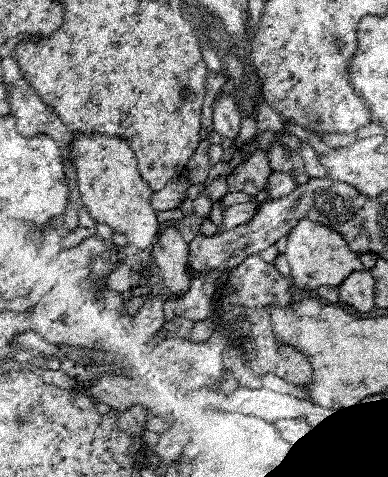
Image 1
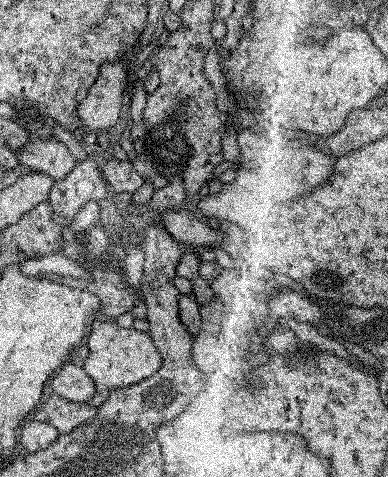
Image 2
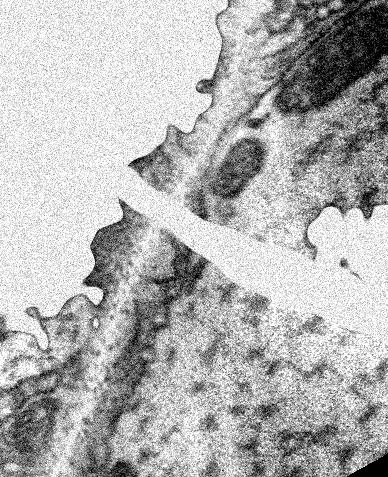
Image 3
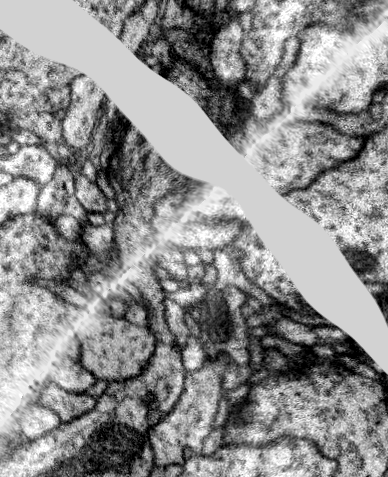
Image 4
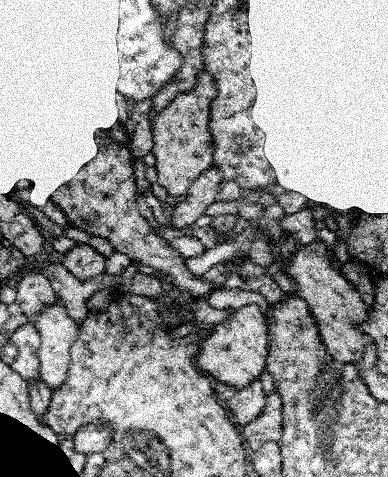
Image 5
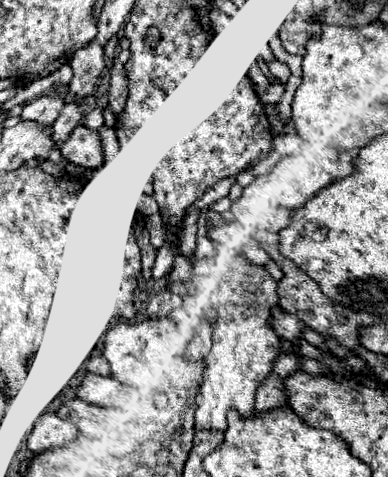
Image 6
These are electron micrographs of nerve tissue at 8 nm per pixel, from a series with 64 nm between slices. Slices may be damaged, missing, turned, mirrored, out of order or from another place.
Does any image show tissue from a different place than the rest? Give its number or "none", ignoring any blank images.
3

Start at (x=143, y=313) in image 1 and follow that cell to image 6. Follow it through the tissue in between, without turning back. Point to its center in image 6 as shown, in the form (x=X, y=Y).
(x=83, y=150)

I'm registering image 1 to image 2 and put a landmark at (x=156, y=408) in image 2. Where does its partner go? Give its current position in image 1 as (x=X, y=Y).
(x=347, y=204)

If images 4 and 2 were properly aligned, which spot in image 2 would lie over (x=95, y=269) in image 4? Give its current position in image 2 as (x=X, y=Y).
(x=118, y=250)

